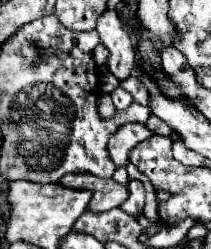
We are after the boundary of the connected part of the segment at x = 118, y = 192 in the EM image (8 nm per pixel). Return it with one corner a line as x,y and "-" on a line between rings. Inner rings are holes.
65,174
65,178
61,178
59,184
69,186
73,190
93,192
91,202
87,206
93,212
105,212
105,210
119,208
129,196
129,190
119,186
115,180
103,180
93,174

